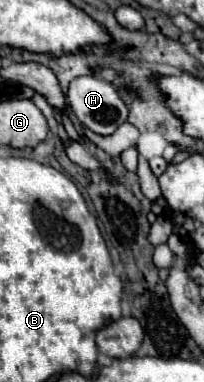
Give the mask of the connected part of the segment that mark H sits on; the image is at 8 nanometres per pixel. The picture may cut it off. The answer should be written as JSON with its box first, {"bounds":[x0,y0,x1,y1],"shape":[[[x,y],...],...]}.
{"bounds":[69,75,127,135],"shape":[[[83,75],[69,85],[69,105],[75,117],[99,135],[111,135],[123,121],[127,121],[127,105],[117,87],[105,79]]]}

